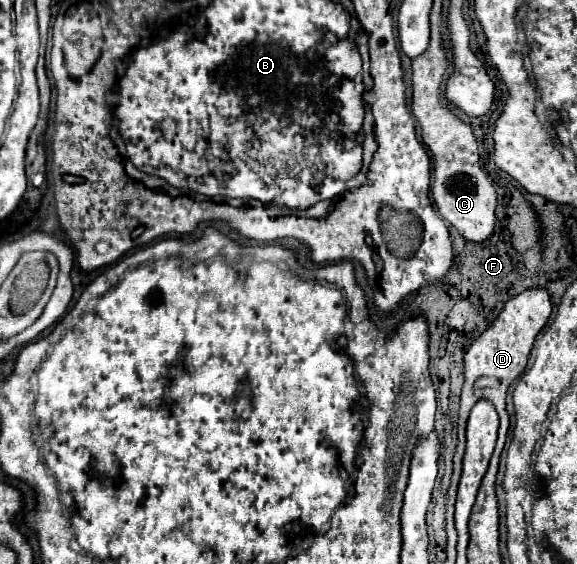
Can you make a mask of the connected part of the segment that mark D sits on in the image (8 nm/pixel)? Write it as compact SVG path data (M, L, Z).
M528 289L516 297L512 297L506 307L502 309L502 313L498 315L498 319L490 325L488 331L484 331L466 351L466 359L464 359L464 387L462 387L462 395L460 395L460 419L458 425L464 425L464 415L474 407L476 401L486 399L490 401L500 417L500 429L498 429L498 443L496 443L496 451L494 457L490 461L490 467L486 471L486 477L482 479L482 497L476 497L478 505L474 505L474 509L486 509L486 501L490 501L490 497L494 497L494 485L496 485L496 473L498 473L498 461L500 461L500 453L506 441L506 431L510 425L508 413L506 413L506 391L510 387L510 383L522 375L522 371L526 369L526 361L530 355L530 349L534 345L536 335L542 331L542 327L548 323L552 315L552 301L546 289Z

